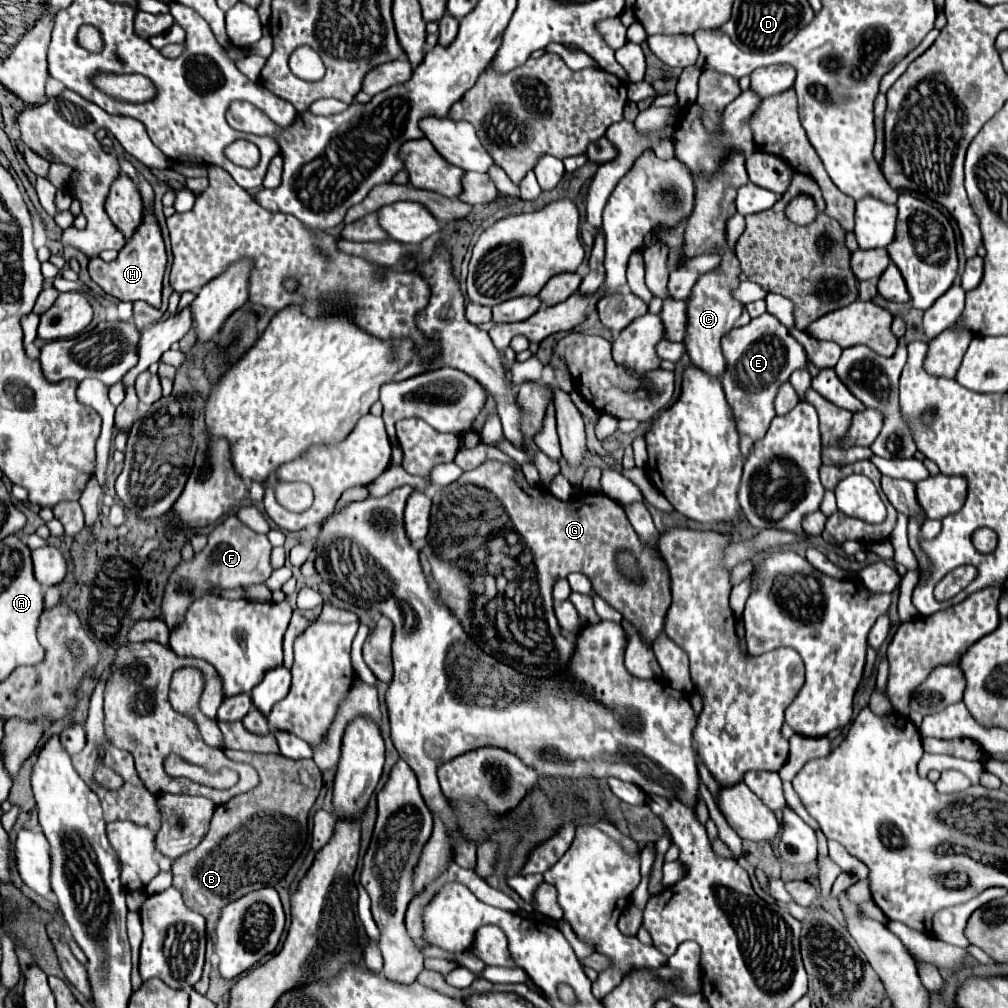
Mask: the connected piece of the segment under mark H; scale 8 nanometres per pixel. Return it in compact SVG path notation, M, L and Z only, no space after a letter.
M144 211L144 221L138 227L136 235L126 241L124 249L118 253L116 261L102 261L100 257L92 259L88 265L90 277L98 283L108 295L120 301L142 299L150 305L162 305L162 277L166 269L166 249L160 235L160 227L150 211Z

